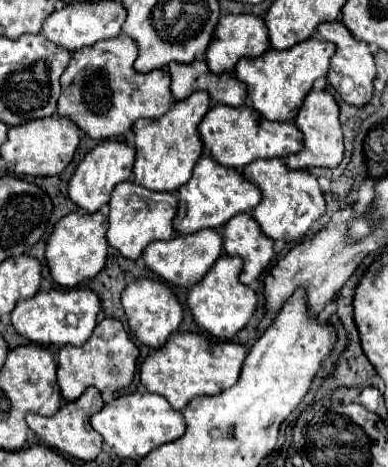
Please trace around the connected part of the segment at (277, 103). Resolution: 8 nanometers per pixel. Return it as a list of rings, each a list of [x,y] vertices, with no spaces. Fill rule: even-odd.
[[[311,37],[293,45],[293,49],[267,49],[261,57],[241,59],[235,67],[235,77],[247,85],[251,107],[271,121],[295,121],[305,95],[311,91],[313,81],[327,75],[329,59],[335,53],[335,45],[323,39]]]

